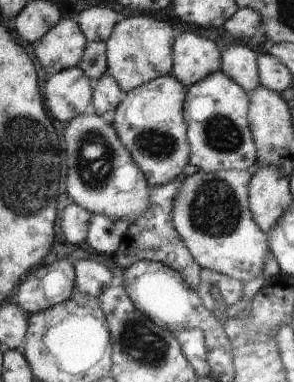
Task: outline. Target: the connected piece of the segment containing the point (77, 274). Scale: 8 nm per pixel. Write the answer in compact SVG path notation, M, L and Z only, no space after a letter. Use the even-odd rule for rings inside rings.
M78 260L73 265L75 288L82 294L99 298L101 292L110 286L111 273L96 260Z

